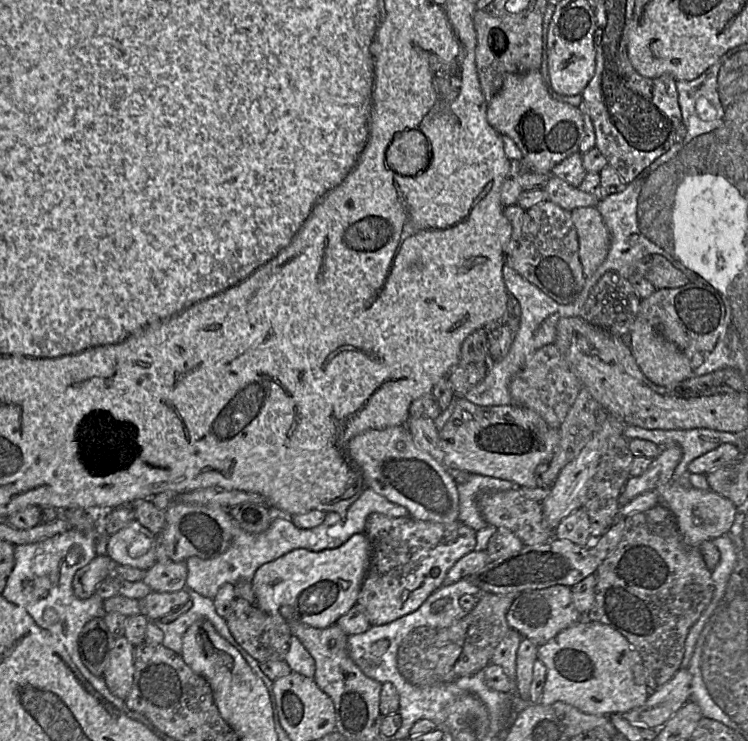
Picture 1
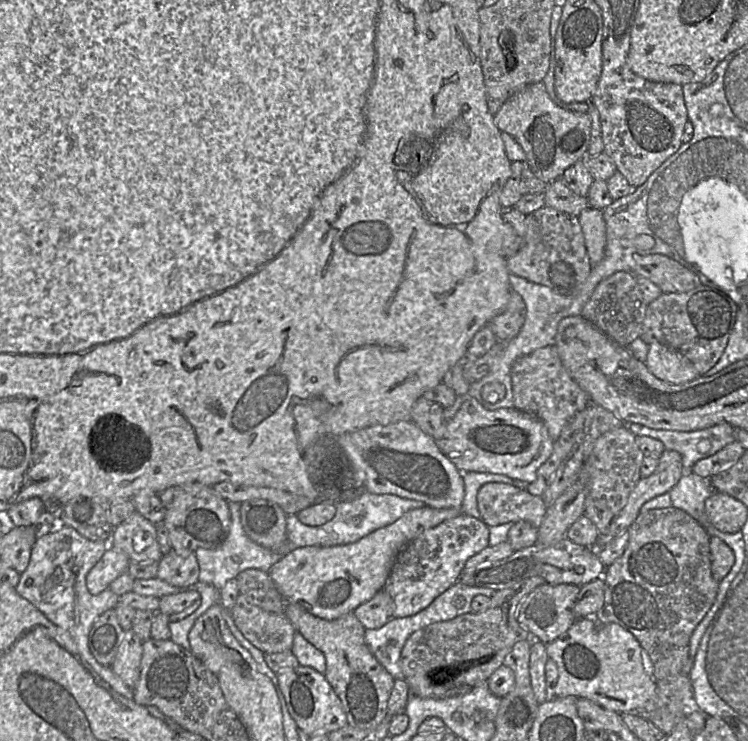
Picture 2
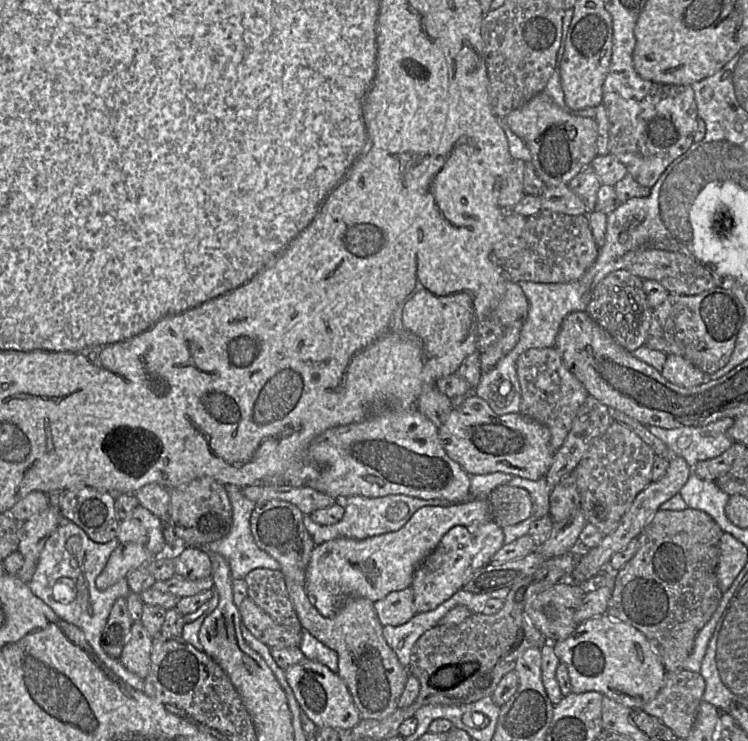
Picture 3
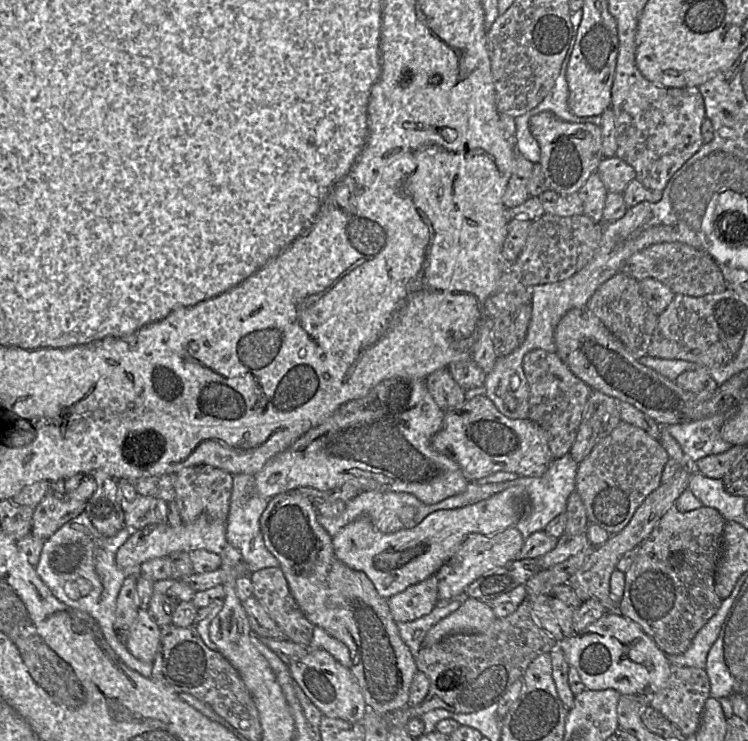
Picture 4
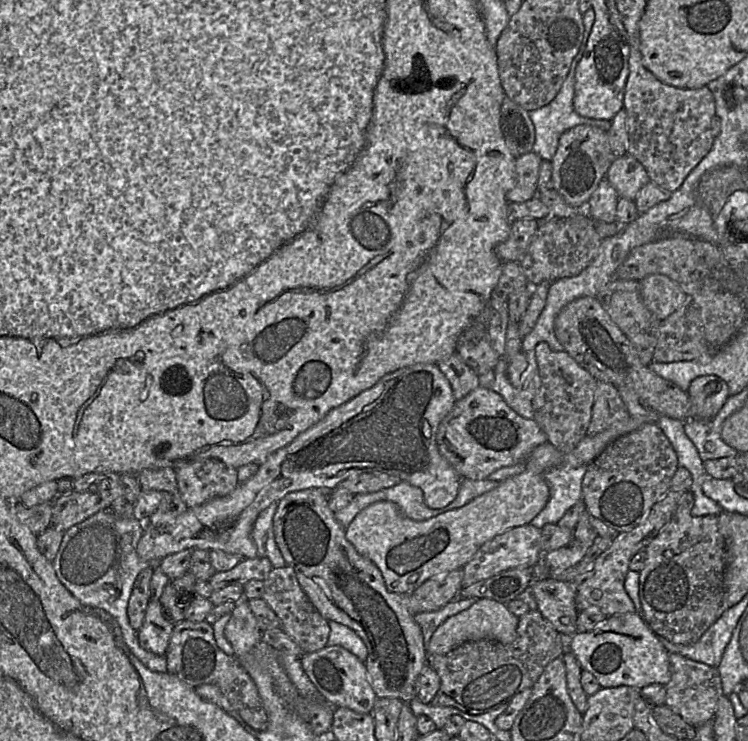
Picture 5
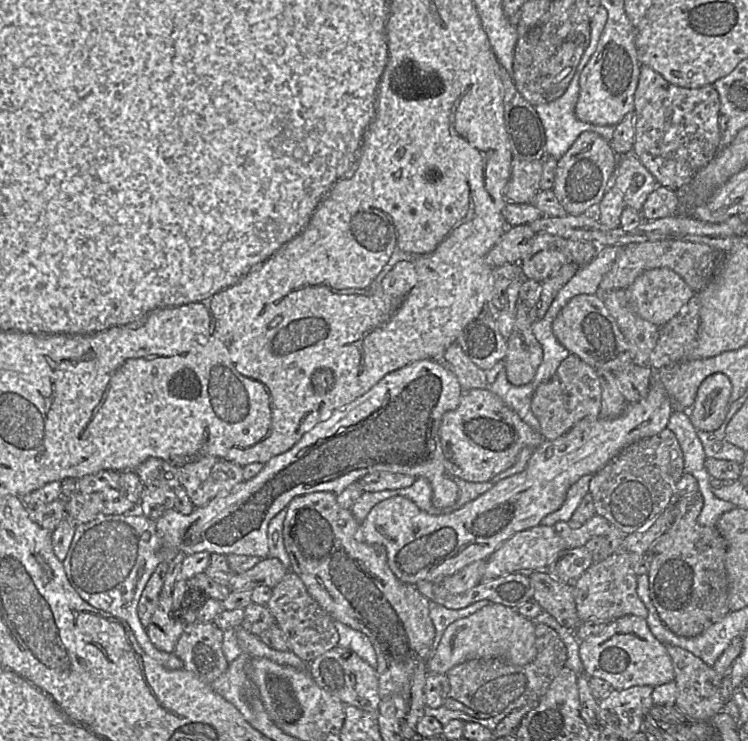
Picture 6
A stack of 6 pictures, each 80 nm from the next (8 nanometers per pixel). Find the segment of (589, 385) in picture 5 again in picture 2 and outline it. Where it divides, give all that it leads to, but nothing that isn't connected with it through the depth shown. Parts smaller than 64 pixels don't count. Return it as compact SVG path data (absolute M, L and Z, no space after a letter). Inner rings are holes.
M554 344L518 358L512 365L511 379L514 407L540 419L554 441L559 438L575 414L591 401L563 365Z

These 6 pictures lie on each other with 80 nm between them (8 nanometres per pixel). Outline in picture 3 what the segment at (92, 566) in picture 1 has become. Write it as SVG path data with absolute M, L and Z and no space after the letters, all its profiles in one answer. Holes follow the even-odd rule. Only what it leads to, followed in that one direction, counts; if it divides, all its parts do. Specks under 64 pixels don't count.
M119 544L96 578L96 588L100 591L108 589L120 579L126 578L133 570L146 567L145 565L154 558L155 556L151 555L143 544Z

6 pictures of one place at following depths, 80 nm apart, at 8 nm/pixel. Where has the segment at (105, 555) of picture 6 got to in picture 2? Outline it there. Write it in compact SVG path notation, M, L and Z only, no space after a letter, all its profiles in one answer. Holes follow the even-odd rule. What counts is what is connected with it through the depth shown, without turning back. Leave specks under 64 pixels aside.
M51 522L42 523L44 530L32 548L29 564L21 573L15 590L40 610L53 624L68 630L78 646L83 660L102 675L117 692L127 698L132 698L134 688L129 688L112 671L110 666L100 665L88 646L89 632L94 621L106 611L115 608L120 597L109 589L92 595L86 586L87 574L99 562L104 553L111 548L110 543L91 541L72 527L58 523L54 523L51 527L48 523Z

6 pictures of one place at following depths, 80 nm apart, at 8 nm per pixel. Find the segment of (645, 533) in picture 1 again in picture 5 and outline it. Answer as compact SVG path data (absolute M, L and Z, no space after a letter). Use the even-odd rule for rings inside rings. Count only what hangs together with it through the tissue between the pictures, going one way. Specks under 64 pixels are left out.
M683 492L669 523L646 546L645 566L639 572L639 614L658 637L682 645L696 642L730 607L724 585L726 540L718 527L718 515L693 516L693 505L693 494Z

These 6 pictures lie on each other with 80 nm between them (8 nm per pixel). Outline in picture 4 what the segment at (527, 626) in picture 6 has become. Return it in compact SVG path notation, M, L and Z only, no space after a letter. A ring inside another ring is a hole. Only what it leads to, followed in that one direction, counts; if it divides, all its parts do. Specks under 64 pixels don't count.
M475 598L467 600L452 614L440 620L427 633L424 645L433 645L455 633L479 633L485 631L495 616L492 605Z

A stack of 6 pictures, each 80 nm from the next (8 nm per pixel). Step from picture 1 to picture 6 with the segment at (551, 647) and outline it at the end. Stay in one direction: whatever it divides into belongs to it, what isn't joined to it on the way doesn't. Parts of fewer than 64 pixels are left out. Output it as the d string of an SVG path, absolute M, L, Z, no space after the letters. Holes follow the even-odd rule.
M627 615L613 620L606 625L601 633L580 641L579 655L584 673L607 681L616 690L633 686L655 687L674 681L674 669L667 645L653 635L646 618L637 615Z

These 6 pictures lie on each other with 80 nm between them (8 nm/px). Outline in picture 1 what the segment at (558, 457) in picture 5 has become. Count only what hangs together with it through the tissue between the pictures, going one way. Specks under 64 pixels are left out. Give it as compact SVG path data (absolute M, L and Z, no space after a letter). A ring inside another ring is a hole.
M364 533L351 536L337 548L322 551L295 549L262 565L252 578L255 605L288 623L326 628L354 605L371 561L371 543Z

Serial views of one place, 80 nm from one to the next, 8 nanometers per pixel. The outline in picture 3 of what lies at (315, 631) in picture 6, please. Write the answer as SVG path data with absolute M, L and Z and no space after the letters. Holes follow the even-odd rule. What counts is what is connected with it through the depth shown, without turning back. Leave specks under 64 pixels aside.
M258 568L250 571L244 578L248 589L248 598L277 623L297 633L304 630L293 608L286 582L281 571Z

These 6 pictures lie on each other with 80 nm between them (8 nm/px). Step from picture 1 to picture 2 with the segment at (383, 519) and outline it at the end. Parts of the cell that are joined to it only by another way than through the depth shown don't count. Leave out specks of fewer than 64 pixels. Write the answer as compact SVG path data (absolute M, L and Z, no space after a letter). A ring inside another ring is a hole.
M460 514L425 530L397 555L383 588L394 600L393 617L414 615L459 581L467 560L489 546L489 526L480 518Z

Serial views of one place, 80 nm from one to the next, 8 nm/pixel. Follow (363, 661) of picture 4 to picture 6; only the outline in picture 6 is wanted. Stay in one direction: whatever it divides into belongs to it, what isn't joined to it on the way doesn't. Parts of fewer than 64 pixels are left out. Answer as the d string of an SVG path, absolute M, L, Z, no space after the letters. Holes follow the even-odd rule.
M323 491L313 492L293 498L286 507L286 516L282 531L283 541L290 558L290 569L295 571L302 579L310 595L335 620L338 620L351 628L364 633L369 638L376 653L377 662L375 670L378 678L378 691L381 698L383 698L385 696L406 690L406 686L409 684L415 668L419 663L428 661L430 658L432 654L432 643L434 642L436 634L433 622L429 616L432 602L421 594L416 585L404 583L396 577L388 565L387 554L382 546L369 544L361 540L361 534L359 531L360 522L353 516L350 509L343 508L338 504L336 496L337 494L333 492Z

